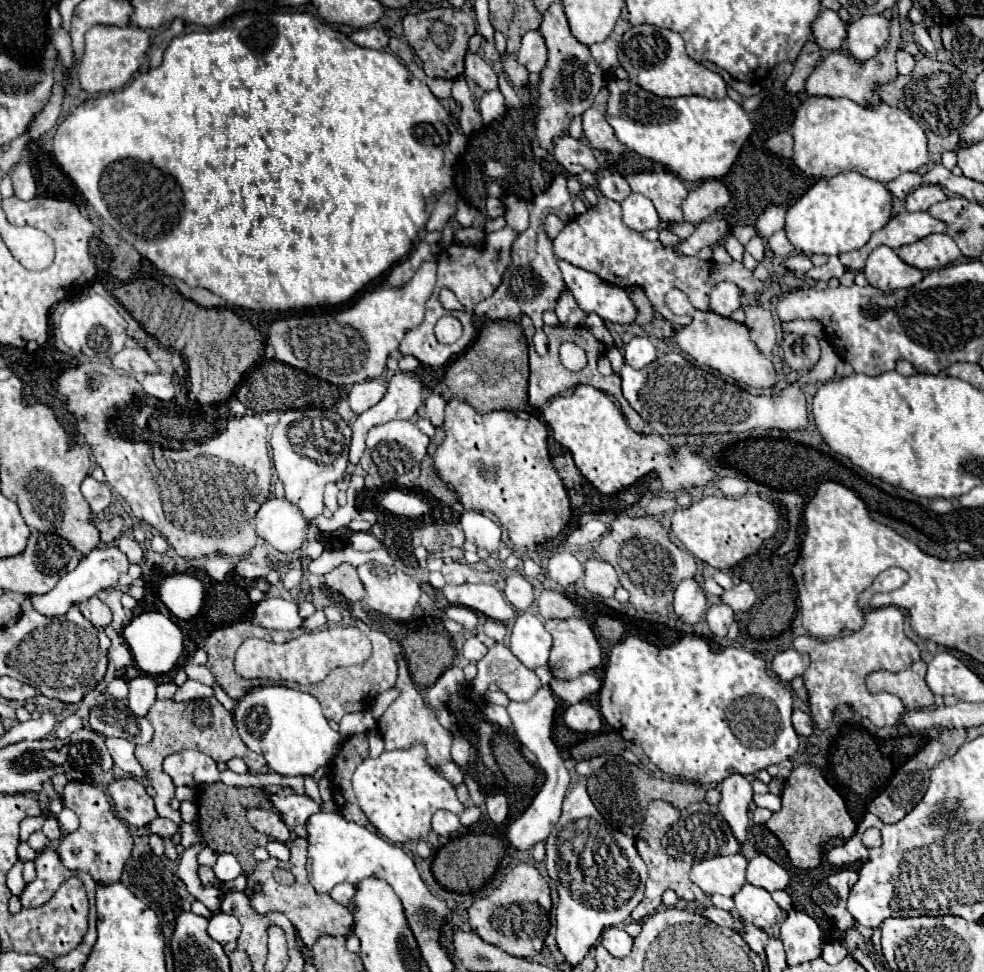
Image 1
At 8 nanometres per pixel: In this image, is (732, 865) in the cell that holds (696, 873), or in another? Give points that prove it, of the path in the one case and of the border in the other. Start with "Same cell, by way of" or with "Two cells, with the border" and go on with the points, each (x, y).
Same cell, by way of (714, 866)

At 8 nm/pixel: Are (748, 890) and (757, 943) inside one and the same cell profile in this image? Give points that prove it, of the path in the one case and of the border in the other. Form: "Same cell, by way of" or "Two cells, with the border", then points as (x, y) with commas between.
Two cells, with the border (735, 908), (746, 921), (751, 921), (760, 929), (770, 931)

